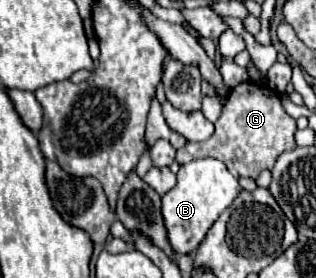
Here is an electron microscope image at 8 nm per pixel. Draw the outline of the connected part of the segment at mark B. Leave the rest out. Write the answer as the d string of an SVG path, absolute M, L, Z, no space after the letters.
M198 158L182 164L178 170L176 186L162 196L162 216L174 252L192 254L198 248L198 242L202 242L206 236L206 230L234 202L238 192L240 184L228 172L224 162L216 158Z

